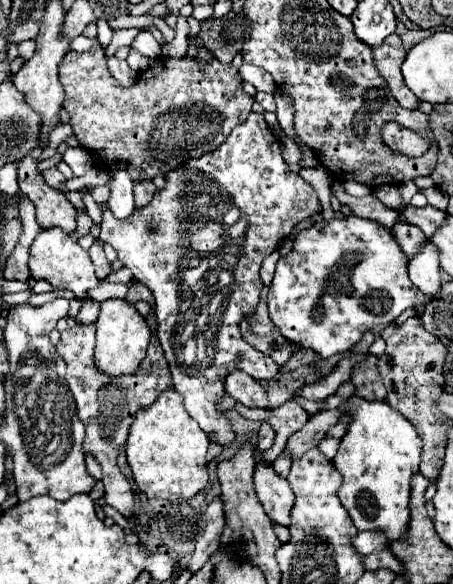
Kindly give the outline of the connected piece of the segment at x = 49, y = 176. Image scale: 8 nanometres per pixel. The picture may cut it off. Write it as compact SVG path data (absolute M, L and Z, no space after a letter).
M46 169L42 175L44 175L44 181L46 181L52 189L60 189L62 183L66 181L66 177L64 177L58 169Z

